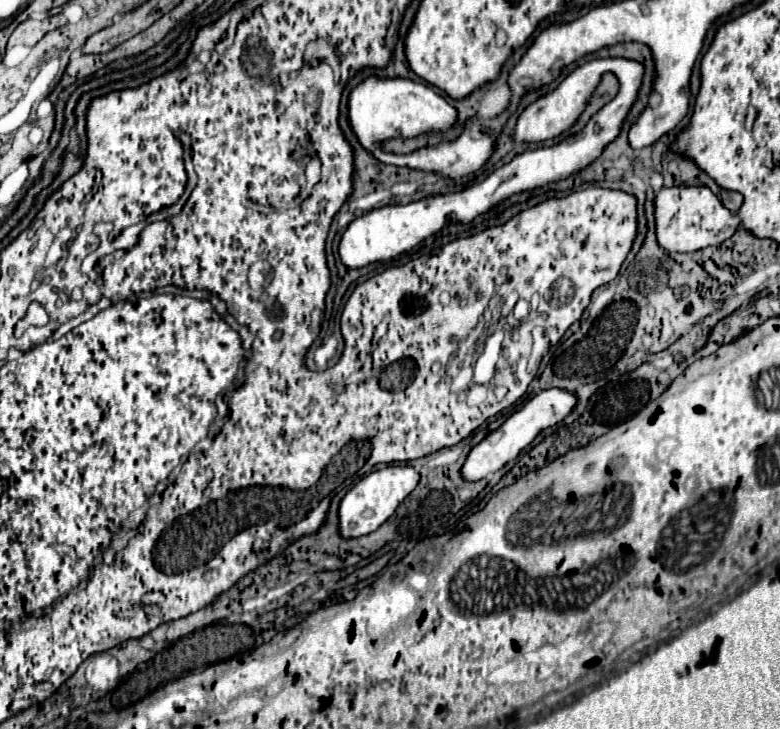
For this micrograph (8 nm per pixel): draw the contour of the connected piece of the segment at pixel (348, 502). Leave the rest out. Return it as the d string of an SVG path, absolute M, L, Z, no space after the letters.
M387 466L359 480L339 502L337 514L339 514L341 538L349 540L375 532L395 512L395 508L411 494L417 482L419 482L419 474L411 466Z

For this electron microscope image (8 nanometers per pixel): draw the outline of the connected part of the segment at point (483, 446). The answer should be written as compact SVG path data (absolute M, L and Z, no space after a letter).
M551 388L551 390L539 392L523 408L519 408L515 414L511 414L497 430L487 434L479 444L475 444L471 448L471 452L465 458L465 464L461 466L461 478L467 482L491 478L499 468L503 468L507 462L515 460L519 456L519 452L525 446L529 446L543 428L549 428L549 426L561 422L573 410L573 406L575 406L575 396L567 390Z

